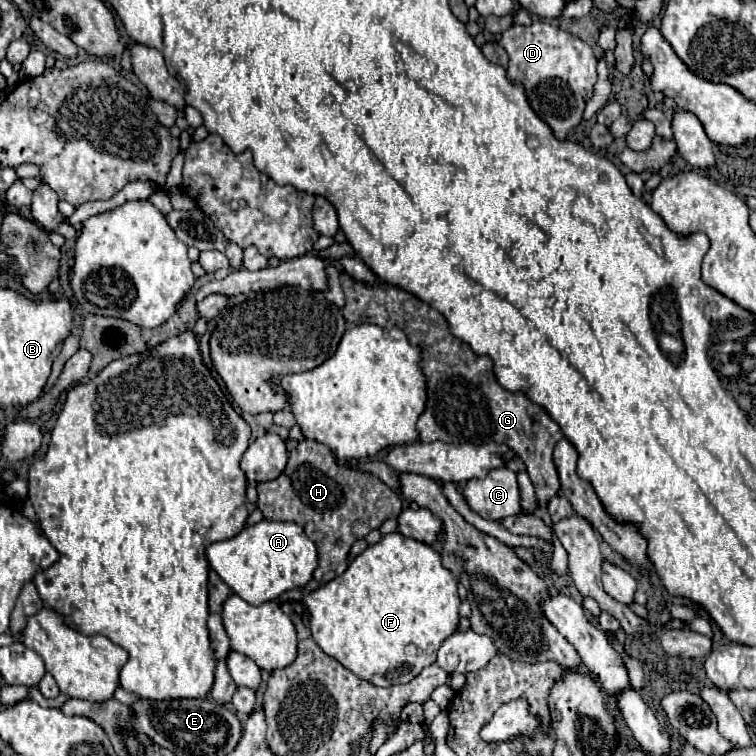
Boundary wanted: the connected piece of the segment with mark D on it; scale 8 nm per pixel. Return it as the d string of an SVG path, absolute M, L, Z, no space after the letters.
M547 22L511 26L501 34L499 44L509 54L509 80L523 86L535 114L553 130L557 140L565 140L583 120L585 90L593 90L597 82L597 58L593 48L581 38Z

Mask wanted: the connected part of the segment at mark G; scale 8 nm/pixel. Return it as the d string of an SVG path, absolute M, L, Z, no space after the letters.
M341 274L341 282L343 282L343 292L347 298L347 304L343 308L343 316L347 322L355 322L355 324L375 324L375 326L397 326L401 328L411 344L421 346L423 350L423 372L427 376L427 408L421 414L419 422L417 422L417 430L419 430L419 440L421 442L455 442L455 444L487 444L487 442L505 442L509 448L515 450L515 454L525 462L527 466L527 474L535 486L537 498L541 508L547 508L547 502L557 494L559 490L559 476L557 476L557 468L553 464L553 448L555 444L563 438L561 428L555 420L551 420L551 416L539 408L537 404L533 404L523 392L509 392L503 386L497 384L495 374L493 374L493 362L489 356L477 356L469 350L469 346L465 346L465 342L461 342L459 338L455 338L449 332L447 320L441 312L433 310L429 304L421 302L417 296L395 288L395 286L369 286L369 284L355 284L353 278L349 274Z

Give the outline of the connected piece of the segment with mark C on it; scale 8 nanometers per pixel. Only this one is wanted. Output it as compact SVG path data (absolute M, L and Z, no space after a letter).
M495 468L483 480L469 480L463 498L485 520L499 522L505 516L521 514L517 474L509 468Z

